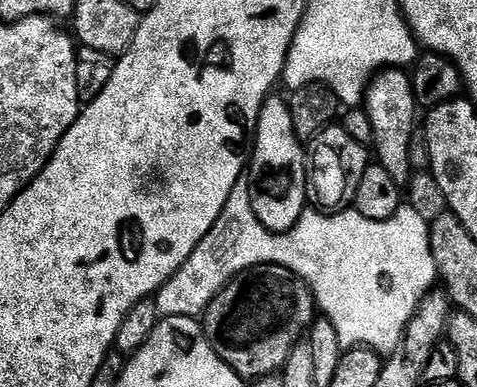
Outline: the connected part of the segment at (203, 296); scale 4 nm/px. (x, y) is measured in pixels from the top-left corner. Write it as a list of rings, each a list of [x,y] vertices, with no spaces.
[[[240,181],[236,185],[236,189],[232,189],[232,197],[228,197],[228,205],[224,205],[224,209],[220,213],[216,225],[212,225],[212,229],[208,229],[208,237],[204,237],[204,241],[200,241],[200,245],[196,245],[196,249],[192,249],[192,257],[188,257],[188,261],[184,261],[184,265],[180,265],[178,272],[153,296],[158,306],[159,316],[192,317],[193,319],[205,316],[208,305],[233,279],[237,279],[243,271],[248,271],[255,267],[263,267],[265,263],[268,265],[280,265],[284,269],[288,269],[292,273],[299,275],[308,284],[310,292],[314,295],[315,304],[320,308],[321,314],[325,318],[330,319],[332,325],[336,325],[336,333],[340,337],[340,345],[343,349],[369,347],[370,350],[378,352],[383,357],[390,355],[391,352],[394,352],[398,348],[406,332],[406,326],[412,321],[416,309],[422,303],[422,298],[430,294],[432,288],[440,279],[437,263],[433,259],[432,245],[430,244],[430,223],[424,217],[420,217],[420,213],[416,213],[416,209],[412,209],[408,205],[399,207],[397,213],[391,219],[385,219],[384,221],[372,221],[353,209],[347,209],[337,213],[327,213],[321,209],[307,209],[302,212],[300,221],[296,223],[293,229],[285,231],[282,235],[277,235],[274,231],[264,229],[264,225],[260,225],[260,221],[252,209],[251,184],[246,181]]]

